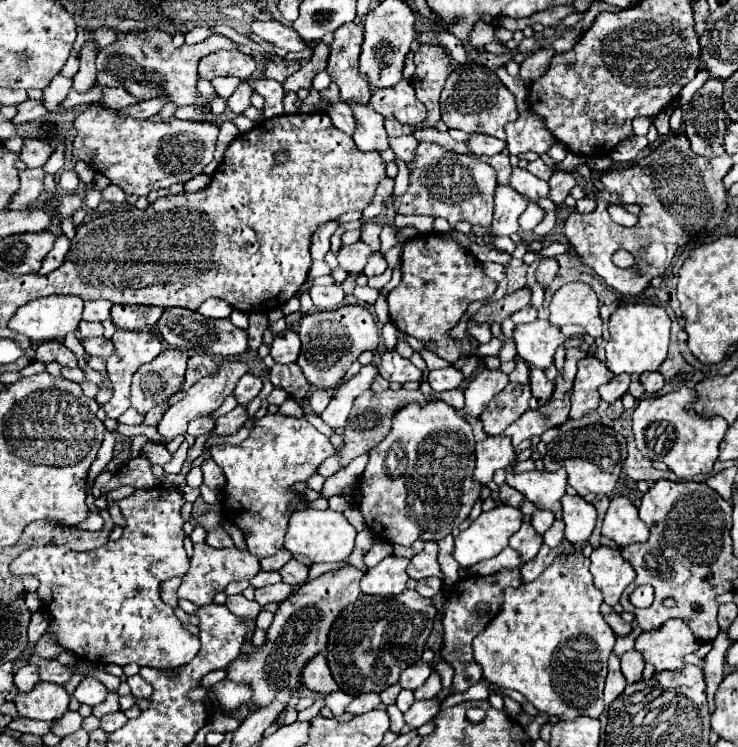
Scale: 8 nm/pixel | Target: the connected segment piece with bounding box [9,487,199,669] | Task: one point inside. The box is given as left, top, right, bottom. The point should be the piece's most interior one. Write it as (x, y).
(104, 604)

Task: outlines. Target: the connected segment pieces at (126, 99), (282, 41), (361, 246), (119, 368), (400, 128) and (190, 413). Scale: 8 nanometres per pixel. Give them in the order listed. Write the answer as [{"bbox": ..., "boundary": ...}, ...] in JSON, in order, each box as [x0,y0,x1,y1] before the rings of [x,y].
[{"bbox":[101,87,141,111],"boundary":[[[107,87],[103,91],[105,91],[105,97],[101,99],[101,105],[103,107],[109,107],[109,109],[115,109],[115,111],[121,111],[121,109],[131,107],[131,105],[135,105],[135,103],[141,101],[139,97],[127,93],[125,89],[109,89]]]},{"bbox":[251,21,307,51],"boundary":[[[255,21],[251,25],[251,31],[285,51],[303,51],[307,47],[301,35],[293,27],[283,25],[279,21]]]},{"bbox":[337,241,373,273],"boundary":[[[357,241],[357,243],[351,245],[351,247],[339,249],[337,261],[339,261],[339,265],[341,265],[345,271],[349,271],[349,273],[361,273],[363,267],[367,265],[369,255],[373,255],[373,251],[369,249],[369,245],[365,245],[363,241]]]},{"bbox":[103,329,163,417],"boundary":[[[117,329],[113,335],[115,353],[105,359],[109,369],[109,379],[113,383],[113,397],[109,403],[103,405],[107,417],[119,417],[125,413],[129,403],[129,385],[131,375],[143,363],[155,359],[163,351],[163,343],[145,331],[121,331]]]},{"bbox":[385,119,417,137],"boundary":[[[385,119],[385,129],[391,137],[401,137],[401,135],[413,135],[417,127],[411,125],[401,125],[397,119]]]},{"bbox":[157,361,247,445],"boundary":[[[231,361],[231,363],[225,363],[219,367],[219,373],[215,377],[205,377],[201,381],[197,381],[185,395],[185,399],[181,399],[177,405],[169,407],[161,419],[161,423],[157,425],[157,433],[159,433],[159,445],[167,445],[171,439],[175,439],[177,435],[183,435],[187,431],[187,423],[191,419],[197,419],[197,417],[205,417],[209,413],[213,413],[215,409],[221,407],[221,403],[225,401],[227,395],[233,393],[233,387],[237,385],[237,381],[241,379],[241,375],[247,373],[247,365],[241,363],[241,361]]]}]

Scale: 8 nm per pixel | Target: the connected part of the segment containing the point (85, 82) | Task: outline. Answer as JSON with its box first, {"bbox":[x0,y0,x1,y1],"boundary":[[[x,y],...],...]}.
{"bbox":[73,43,97,91],"boundary":[[[85,43],[81,49],[79,71],[73,77],[73,89],[87,91],[95,85],[95,57],[97,57],[97,45]]]}

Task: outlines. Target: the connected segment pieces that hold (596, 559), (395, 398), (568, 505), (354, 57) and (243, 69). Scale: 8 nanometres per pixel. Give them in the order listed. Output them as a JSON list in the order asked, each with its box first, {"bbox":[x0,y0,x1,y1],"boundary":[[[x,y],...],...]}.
[{"bbox":[591,547,637,605],"boundary":[[[599,547],[591,553],[591,575],[603,593],[607,605],[617,605],[621,593],[637,577],[635,569],[621,557],[619,549]]]},{"bbox":[339,389,435,465],"boundary":[[[399,389],[399,391],[385,391],[385,393],[373,393],[373,391],[365,391],[363,395],[359,395],[353,403],[353,409],[351,409],[351,415],[345,423],[345,445],[341,447],[339,455],[341,455],[341,465],[347,465],[353,457],[357,455],[363,455],[367,453],[369,449],[373,449],[377,443],[381,443],[387,433],[391,431],[391,419],[393,415],[403,409],[405,405],[409,403],[419,403],[419,405],[425,405],[429,401],[433,401],[435,397],[433,395],[425,395],[423,391],[407,391],[407,389]]]},{"bbox":[563,495,597,547],"boundary":[[[565,495],[563,497],[563,521],[565,521],[565,539],[577,547],[589,541],[597,511],[591,503],[587,503],[583,497]]]},{"bbox":[325,23,371,105],"boundary":[[[355,23],[341,25],[335,31],[335,39],[329,47],[331,55],[325,71],[339,85],[341,101],[367,105],[371,99],[371,89],[365,83],[365,77],[361,77],[357,71],[361,41],[363,41],[363,31]]]},{"bbox":[199,51,255,79],"boundary":[[[215,51],[199,61],[199,77],[201,79],[215,79],[215,77],[239,77],[249,79],[255,71],[255,59],[241,51]]]}]

